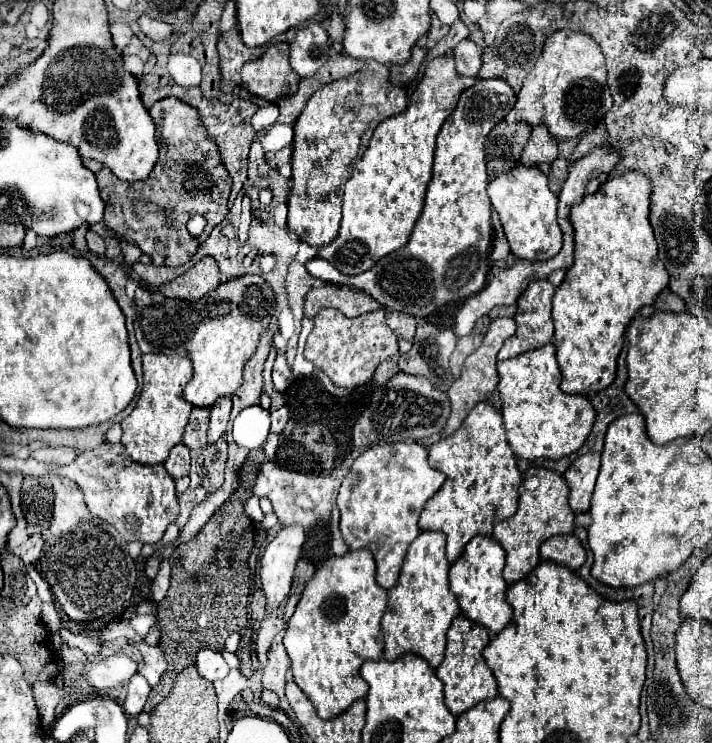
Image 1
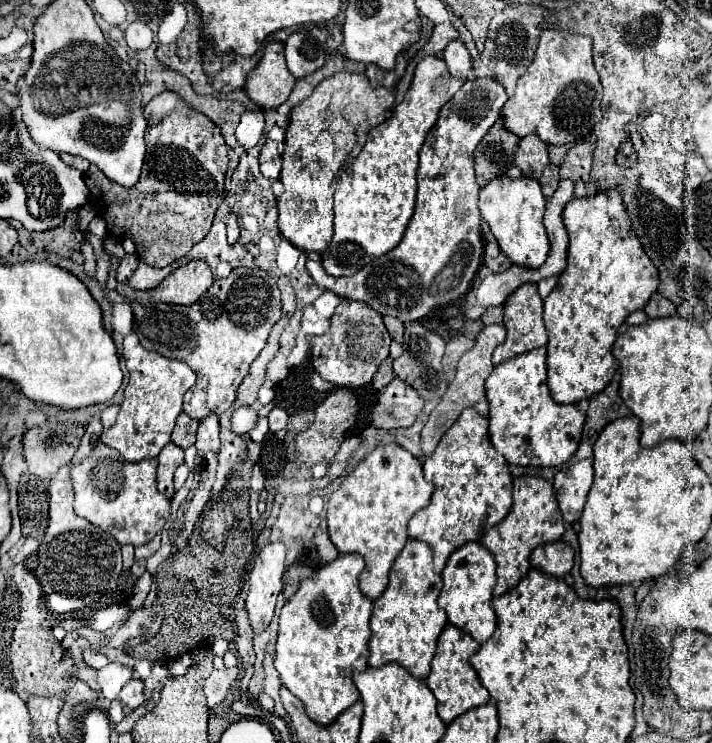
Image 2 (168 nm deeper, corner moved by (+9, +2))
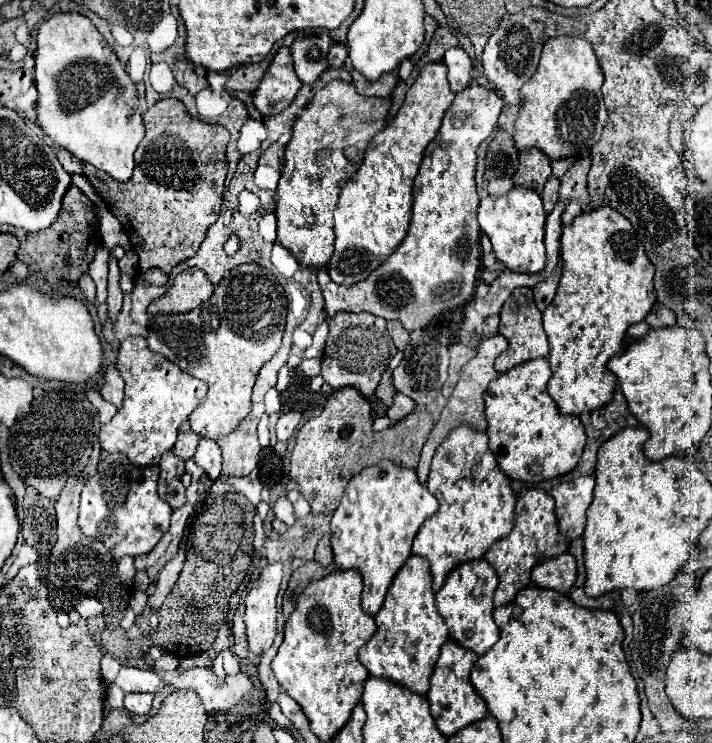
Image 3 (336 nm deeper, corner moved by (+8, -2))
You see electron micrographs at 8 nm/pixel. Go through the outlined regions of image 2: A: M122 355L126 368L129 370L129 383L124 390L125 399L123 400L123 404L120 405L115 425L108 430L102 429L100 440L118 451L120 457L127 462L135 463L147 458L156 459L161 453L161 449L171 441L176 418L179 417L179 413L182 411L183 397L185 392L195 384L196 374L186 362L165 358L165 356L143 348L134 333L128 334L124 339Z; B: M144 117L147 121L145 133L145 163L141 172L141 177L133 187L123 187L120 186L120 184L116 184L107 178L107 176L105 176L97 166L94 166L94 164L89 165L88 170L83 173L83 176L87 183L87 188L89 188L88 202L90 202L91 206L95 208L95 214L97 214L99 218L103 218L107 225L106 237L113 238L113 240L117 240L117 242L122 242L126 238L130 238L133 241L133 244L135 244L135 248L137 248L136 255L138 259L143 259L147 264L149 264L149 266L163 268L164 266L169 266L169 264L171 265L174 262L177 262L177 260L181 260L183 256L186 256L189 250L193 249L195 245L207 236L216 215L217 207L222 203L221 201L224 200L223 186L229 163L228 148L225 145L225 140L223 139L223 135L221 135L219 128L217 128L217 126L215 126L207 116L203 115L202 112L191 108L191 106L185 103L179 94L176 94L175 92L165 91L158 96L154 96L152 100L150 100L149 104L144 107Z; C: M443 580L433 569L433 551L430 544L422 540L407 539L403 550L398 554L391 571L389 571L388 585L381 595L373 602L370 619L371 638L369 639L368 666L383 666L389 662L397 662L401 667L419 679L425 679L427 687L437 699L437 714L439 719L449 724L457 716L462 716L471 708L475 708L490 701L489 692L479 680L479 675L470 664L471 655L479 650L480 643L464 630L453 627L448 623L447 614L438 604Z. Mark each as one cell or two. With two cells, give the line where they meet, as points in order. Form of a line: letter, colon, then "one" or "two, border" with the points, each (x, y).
A: one
B: one
C: two, border (448, 623), (436, 639), (434, 653), (430, 659), (430, 669), (425, 679)

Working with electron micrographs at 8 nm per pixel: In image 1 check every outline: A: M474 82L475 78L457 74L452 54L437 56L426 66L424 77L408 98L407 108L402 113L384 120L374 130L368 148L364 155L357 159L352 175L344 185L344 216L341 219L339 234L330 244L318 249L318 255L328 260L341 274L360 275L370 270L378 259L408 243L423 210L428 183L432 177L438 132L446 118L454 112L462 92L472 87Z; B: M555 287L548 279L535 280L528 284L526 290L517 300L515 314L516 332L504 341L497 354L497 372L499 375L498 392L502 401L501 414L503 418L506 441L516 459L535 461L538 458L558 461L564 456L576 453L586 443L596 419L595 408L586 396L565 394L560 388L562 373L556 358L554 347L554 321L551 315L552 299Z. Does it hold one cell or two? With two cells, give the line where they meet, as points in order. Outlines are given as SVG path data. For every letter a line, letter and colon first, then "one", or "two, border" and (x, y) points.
A: one
B: two, border (552, 343), (547, 343), (508, 359), (497, 361)

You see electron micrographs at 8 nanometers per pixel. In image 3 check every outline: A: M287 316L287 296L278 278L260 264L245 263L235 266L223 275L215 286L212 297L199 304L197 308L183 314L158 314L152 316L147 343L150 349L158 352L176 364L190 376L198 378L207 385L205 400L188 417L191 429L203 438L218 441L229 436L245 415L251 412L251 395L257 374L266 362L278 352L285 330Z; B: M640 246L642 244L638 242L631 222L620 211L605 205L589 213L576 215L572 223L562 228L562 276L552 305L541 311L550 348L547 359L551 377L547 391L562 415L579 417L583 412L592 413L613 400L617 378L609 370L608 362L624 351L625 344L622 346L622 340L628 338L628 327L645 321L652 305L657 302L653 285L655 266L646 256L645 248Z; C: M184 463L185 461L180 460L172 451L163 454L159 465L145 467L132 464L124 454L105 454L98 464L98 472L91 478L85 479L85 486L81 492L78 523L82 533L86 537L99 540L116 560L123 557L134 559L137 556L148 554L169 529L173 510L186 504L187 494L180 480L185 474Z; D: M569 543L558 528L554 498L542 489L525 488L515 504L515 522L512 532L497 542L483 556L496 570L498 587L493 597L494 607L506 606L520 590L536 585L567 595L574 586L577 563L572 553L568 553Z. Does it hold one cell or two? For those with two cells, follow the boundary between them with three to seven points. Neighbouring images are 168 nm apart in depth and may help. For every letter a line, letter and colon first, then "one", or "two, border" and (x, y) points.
A: one
B: one
C: two, border (159, 465), (156, 490), (173, 509)
D: two, border (566, 552), (538, 563), (530, 572), (530, 581), (532, 583)

